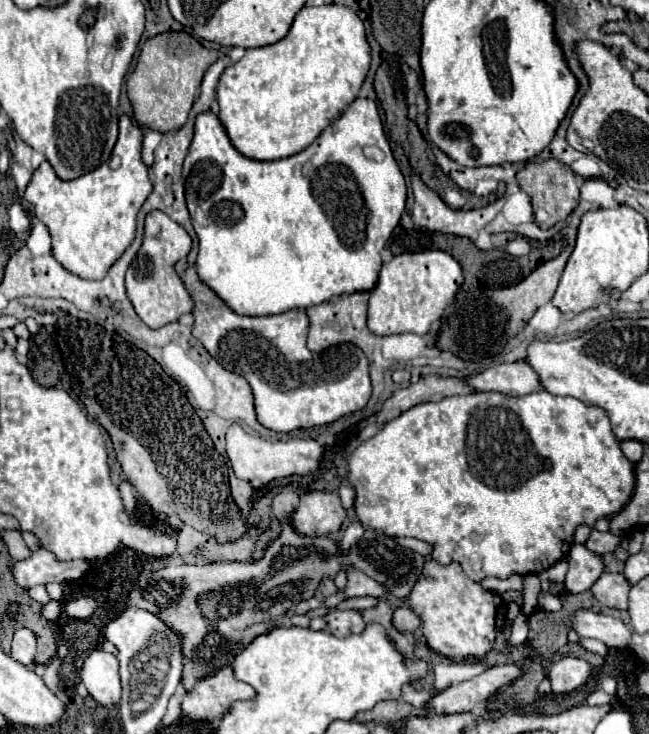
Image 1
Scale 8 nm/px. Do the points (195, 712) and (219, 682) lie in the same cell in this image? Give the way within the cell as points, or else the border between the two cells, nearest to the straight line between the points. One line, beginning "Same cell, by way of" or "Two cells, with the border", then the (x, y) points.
Same cell, by way of (210, 700)

